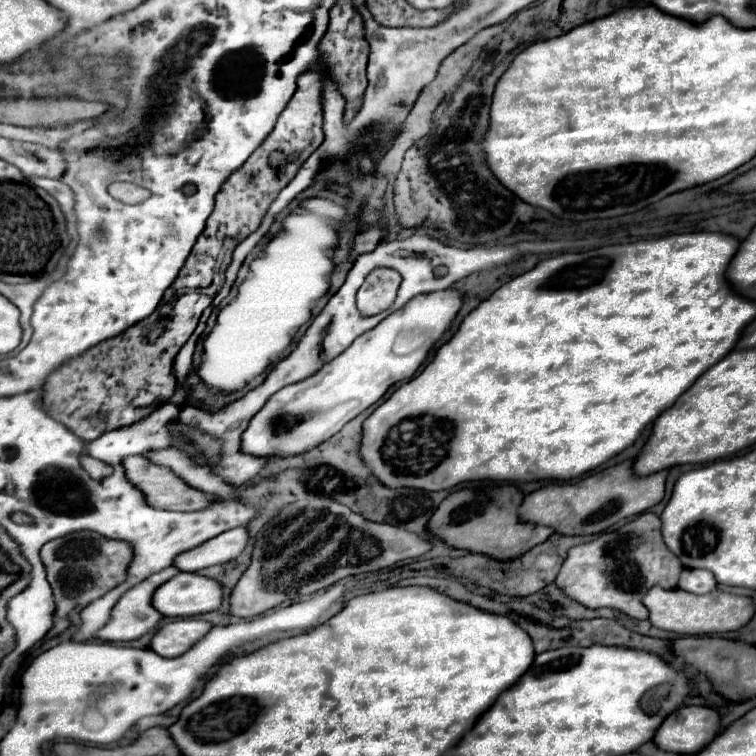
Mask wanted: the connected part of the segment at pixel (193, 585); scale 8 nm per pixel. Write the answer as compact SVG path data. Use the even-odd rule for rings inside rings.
M178 574L154 592L154 608L170 618L188 618L218 610L222 584L200 574Z

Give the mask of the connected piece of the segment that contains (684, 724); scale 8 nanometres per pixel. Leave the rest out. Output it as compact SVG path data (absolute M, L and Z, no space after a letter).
M684 706L658 728L654 742L676 754L698 754L722 732L720 714L706 706Z

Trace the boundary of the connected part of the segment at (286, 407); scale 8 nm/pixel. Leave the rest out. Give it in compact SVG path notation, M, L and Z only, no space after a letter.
M460 288L414 296L404 308L358 336L350 348L322 366L314 376L278 390L252 418L246 434L242 434L242 450L254 456L294 456L312 450L340 432L346 422L376 404L390 386L410 380L416 374L432 346L450 330L466 296Z

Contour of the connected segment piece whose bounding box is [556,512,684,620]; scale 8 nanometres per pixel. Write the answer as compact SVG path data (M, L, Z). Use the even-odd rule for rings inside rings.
M652 512L640 514L620 530L604 532L592 542L570 548L566 562L556 578L556 584L576 602L588 608L616 608L632 618L646 620L648 610L642 604L644 594L652 586L676 588L684 570L680 558L668 550L660 532L660 516Z

